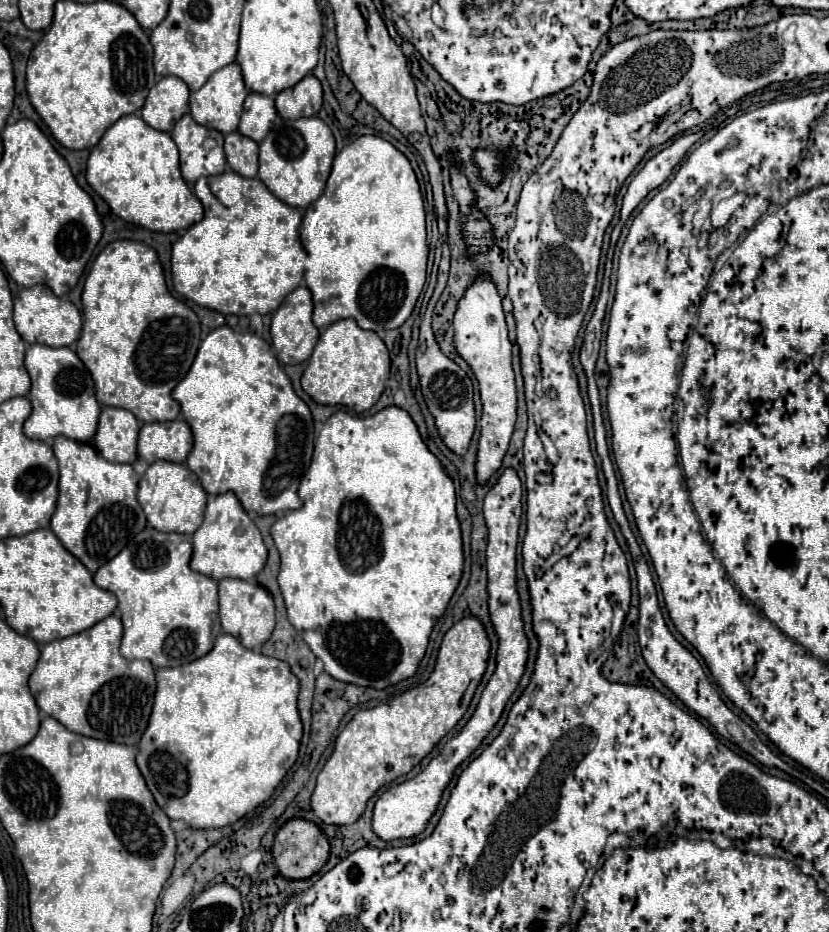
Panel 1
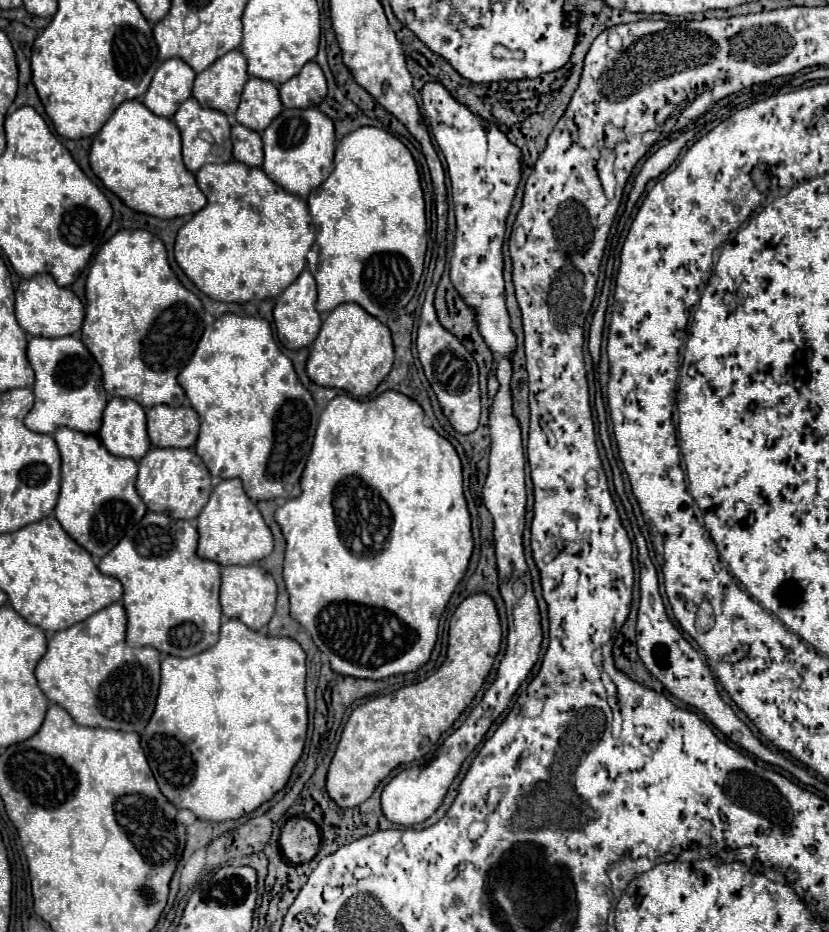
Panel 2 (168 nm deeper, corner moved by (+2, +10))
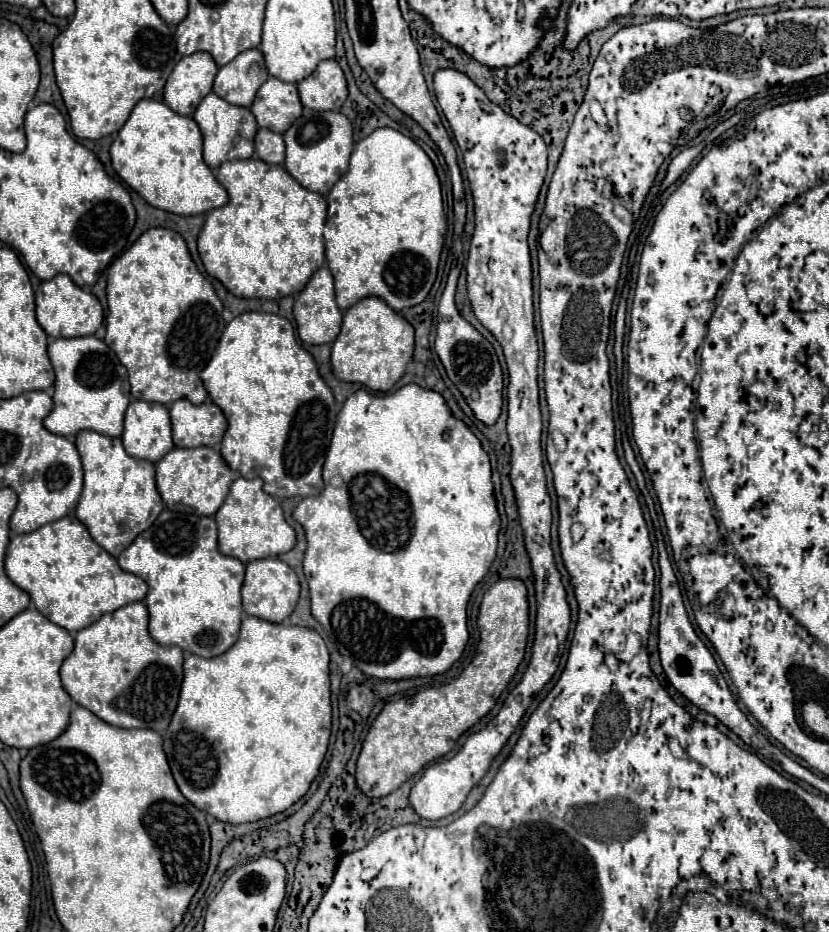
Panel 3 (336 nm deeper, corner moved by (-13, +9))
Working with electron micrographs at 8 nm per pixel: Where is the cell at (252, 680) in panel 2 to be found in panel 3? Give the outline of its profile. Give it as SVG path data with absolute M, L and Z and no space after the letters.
M247 616L241 622L241 634L239 640L221 656L215 658L201 658L195 654L187 654L185 658L185 676L181 684L181 694L179 694L179 704L177 710L171 718L169 728L163 734L165 740L165 754L171 764L173 778L181 790L181 794L199 810L215 816L221 822L227 824L243 824L243 822L257 822L263 818L269 818L277 812L285 812L291 808L299 798L303 798L319 774L319 768L325 760L325 752L329 746L329 736L331 736L331 682L329 682L329 652L323 642L323 638L303 626L285 626L285 624L275 624L267 622L255 616Z

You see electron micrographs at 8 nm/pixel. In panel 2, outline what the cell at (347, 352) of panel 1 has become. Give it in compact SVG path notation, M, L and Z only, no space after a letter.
M356 303L338 305L322 323L320 333L310 351L306 373L320 387L344 389L352 397L370 395L382 379L390 373L394 363L394 349L390 329L376 317L368 315Z

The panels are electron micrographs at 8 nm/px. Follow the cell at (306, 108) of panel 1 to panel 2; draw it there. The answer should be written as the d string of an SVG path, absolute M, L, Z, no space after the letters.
M308 61L302 71L280 85L280 99L284 107L318 107L326 97L326 77L316 61Z

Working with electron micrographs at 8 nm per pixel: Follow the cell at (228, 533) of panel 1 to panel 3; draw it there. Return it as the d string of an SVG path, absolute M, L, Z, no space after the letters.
M237 478L231 484L231 490L215 514L217 528L219 528L219 550L227 556L241 560L243 564L267 556L279 556L289 552L295 546L295 530L285 522L281 504L263 492L261 478Z

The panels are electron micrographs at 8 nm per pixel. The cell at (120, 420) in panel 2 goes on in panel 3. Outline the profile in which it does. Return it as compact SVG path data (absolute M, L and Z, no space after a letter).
M133 400L125 412L123 446L129 456L159 462L175 448L171 438L171 420L165 404Z

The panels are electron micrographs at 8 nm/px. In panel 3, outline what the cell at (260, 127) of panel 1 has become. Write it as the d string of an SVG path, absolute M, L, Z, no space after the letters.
M271 76L259 88L251 112L255 114L261 128L283 134L291 126L291 122L295 122L295 118L299 118L299 114L303 112L297 84L283 82Z

